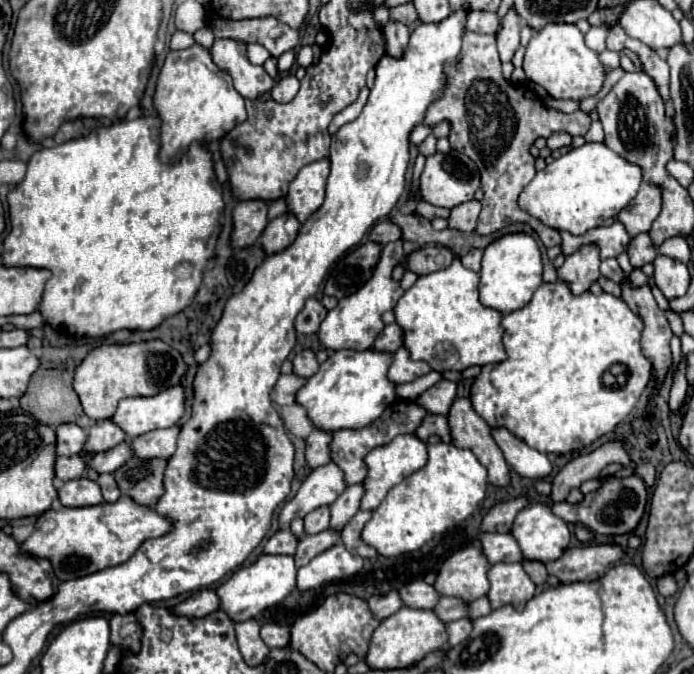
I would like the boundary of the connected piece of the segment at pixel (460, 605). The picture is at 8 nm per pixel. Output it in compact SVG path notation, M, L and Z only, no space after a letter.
M440 598L438 600L438 606L434 606L434 614L438 614L438 618L442 618L442 622L454 622L454 620L460 620L466 616L466 604L458 598Z

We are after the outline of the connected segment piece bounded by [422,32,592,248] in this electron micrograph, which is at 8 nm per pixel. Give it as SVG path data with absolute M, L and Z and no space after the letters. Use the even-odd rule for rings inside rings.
M464 32L462 36L462 54L458 56L458 62L454 66L446 66L446 90L442 94L442 98L438 98L438 102L432 102L424 114L422 124L432 128L436 126L442 118L452 122L452 132L450 132L450 146L462 154L466 154L480 170L482 174L482 190L484 190L484 198L482 198L482 212L478 218L478 226L476 232L480 236L488 236L492 232L498 232L510 224L528 224L542 240L542 244L546 248L558 246L560 244L560 234L548 226L544 226L542 222L538 222L536 218L532 218L530 214L526 214L524 210L520 210L518 206L518 194L522 192L522 188L534 178L536 168L534 168L534 156L530 154L530 146L536 142L536 138L544 136L552 136L556 132L566 132L570 136L584 136L590 128L590 116L576 110L574 114L562 114L556 112L548 106L544 106L544 102L534 96L534 92L528 86L518 86L518 84L510 84L504 80L502 76L502 68L500 68L500 58L498 58L498 50L496 50L496 34L490 36L482 36L482 34L474 34L474 32Z

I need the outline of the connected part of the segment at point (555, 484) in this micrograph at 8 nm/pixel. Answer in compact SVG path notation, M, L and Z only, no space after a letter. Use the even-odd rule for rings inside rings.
M608 442L590 454L570 460L552 480L552 502L564 502L572 488L578 488L582 482L596 478L602 472L602 468L606 468L612 462L620 462L624 466L630 464L630 458L622 442Z

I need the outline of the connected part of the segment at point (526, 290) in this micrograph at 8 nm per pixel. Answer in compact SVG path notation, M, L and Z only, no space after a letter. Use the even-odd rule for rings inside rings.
M522 232L522 234L502 236L484 250L478 292L480 292L480 302L486 308L494 308L500 314L510 314L526 306L540 284L542 284L542 256L536 240L530 234Z

